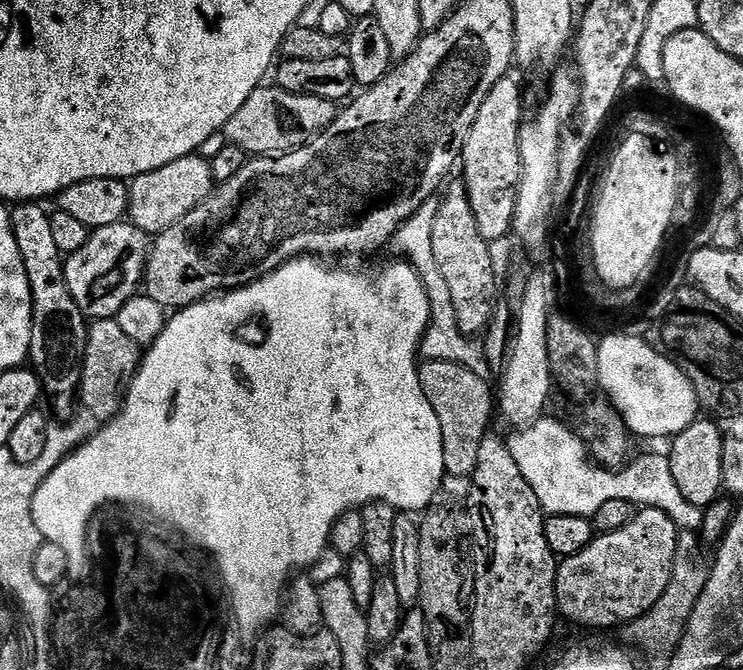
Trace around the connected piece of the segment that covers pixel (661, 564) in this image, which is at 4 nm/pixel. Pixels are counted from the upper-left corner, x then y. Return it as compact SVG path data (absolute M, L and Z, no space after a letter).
M641 507L638 512L640 513L629 524L624 524L621 528L616 528L613 532L606 533L605 536L597 535L588 543L586 550L582 550L573 556L565 556L559 561L558 571L556 573L556 607L559 615L563 619L565 616L566 619L573 620L574 623L581 624L584 628L616 628L619 624L620 628L621 626L627 626L640 616L646 615L654 604L662 598L662 594L666 592L667 584L671 580L671 572L675 565L678 538L681 530L677 528L676 524L662 510Z

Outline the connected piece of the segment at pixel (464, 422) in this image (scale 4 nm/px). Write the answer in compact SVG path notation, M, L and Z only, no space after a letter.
M434 360L425 363L420 370L420 380L424 383L426 398L430 398L430 406L434 406L434 414L438 414L438 422L442 426L442 438L444 439L444 471L449 477L466 476L471 477L476 469L476 463L480 457L480 444L488 435L490 428L484 424L484 420L493 423L494 392L490 388L484 392L480 388L480 381L485 377L479 376L473 369L465 365L452 363L444 360Z

